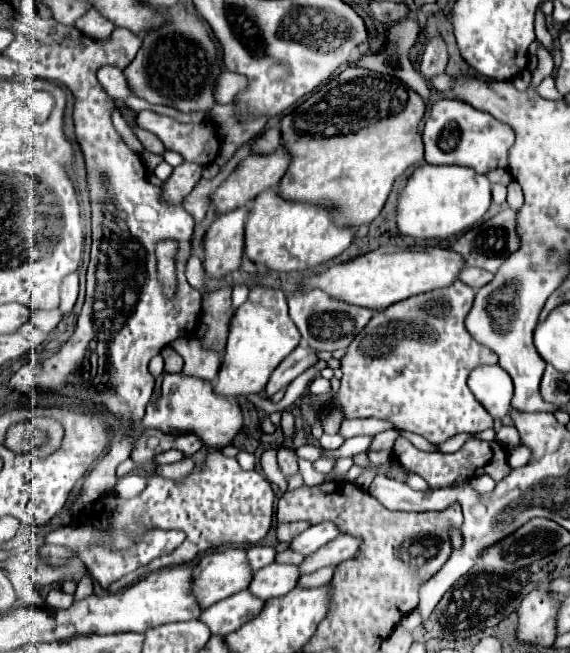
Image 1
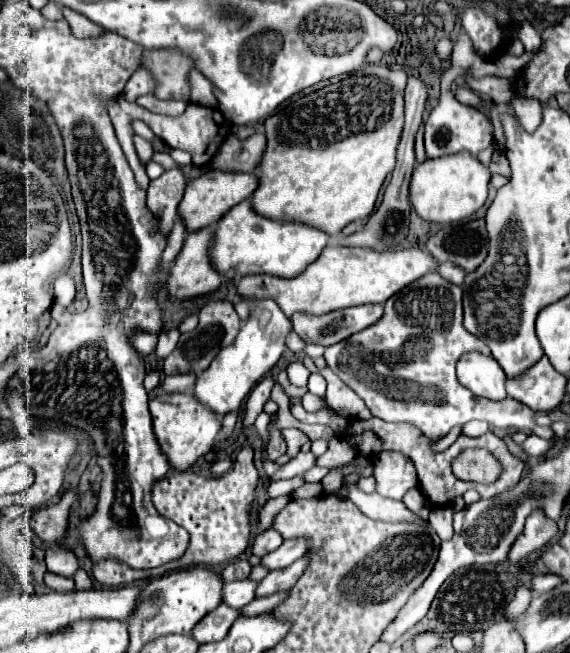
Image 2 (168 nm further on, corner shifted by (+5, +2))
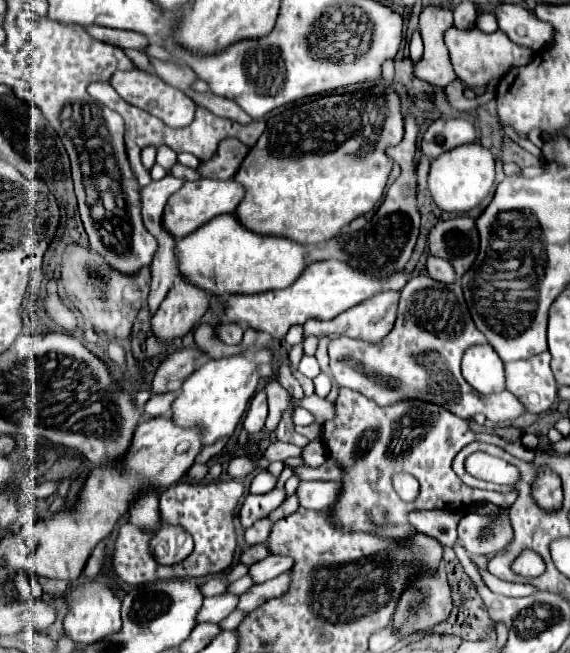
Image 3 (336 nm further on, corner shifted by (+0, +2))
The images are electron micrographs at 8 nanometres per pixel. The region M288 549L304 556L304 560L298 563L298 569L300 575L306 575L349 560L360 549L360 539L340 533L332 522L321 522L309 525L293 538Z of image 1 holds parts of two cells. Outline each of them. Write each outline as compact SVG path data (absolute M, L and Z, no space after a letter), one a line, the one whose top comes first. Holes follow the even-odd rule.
M332 522L309 525L309 528L291 540L288 549L307 557L321 549L321 546L339 536L340 530Z
M339 533L333 541L321 546L320 550L304 557L304 560L298 563L300 575L311 574L329 566L336 567L355 556L357 549L360 549L360 539Z

